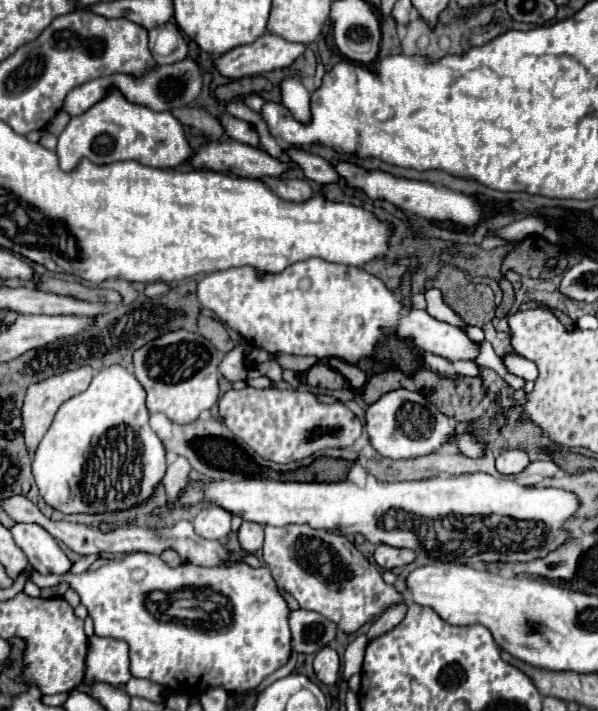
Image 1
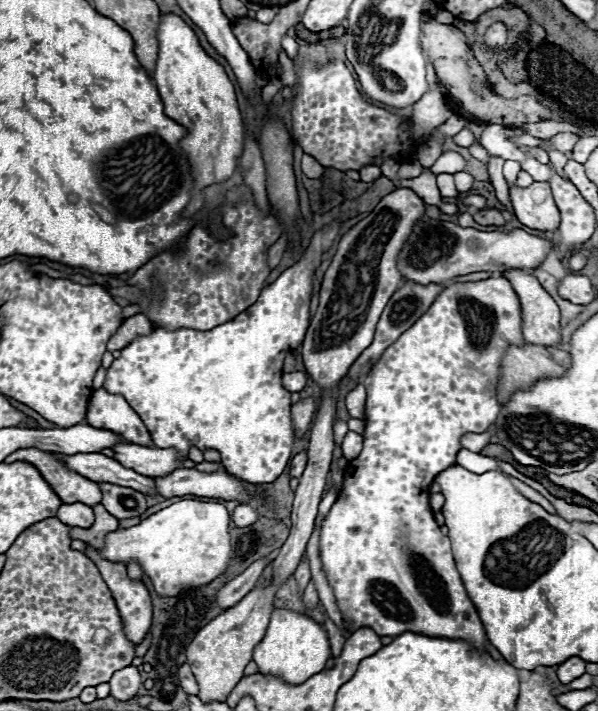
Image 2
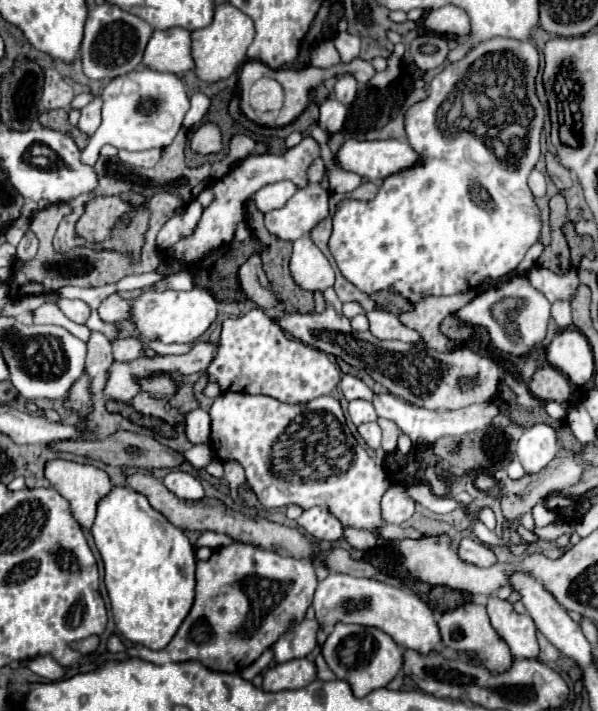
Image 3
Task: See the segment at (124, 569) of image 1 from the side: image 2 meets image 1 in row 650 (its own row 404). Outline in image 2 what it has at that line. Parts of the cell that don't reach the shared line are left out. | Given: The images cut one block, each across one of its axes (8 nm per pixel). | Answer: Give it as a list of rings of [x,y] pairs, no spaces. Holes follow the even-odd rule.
[[[344,220],[334,222],[332,226],[316,232],[300,262],[282,272],[278,280],[266,286],[258,300],[236,318],[204,332],[184,328],[170,332],[154,328],[152,334],[136,338],[122,350],[122,356],[108,368],[104,388],[126,398],[150,430],[154,446],[170,446],[178,450],[180,458],[188,456],[190,446],[200,450],[218,450],[224,470],[250,484],[270,484],[284,472],[292,454],[294,428],[290,418],[292,394],[282,388],[282,364],[278,362],[282,362],[286,354],[304,340],[310,318],[312,274],[320,264],[320,254],[332,246],[342,222]]]

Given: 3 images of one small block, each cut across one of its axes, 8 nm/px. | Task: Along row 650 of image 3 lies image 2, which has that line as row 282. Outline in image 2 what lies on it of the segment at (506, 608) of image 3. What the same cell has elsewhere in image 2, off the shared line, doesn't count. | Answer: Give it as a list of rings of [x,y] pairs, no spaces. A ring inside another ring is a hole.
[[[506,270],[504,276],[512,282],[522,306],[522,332],[528,344],[554,346],[560,344],[560,310],[550,294],[524,270]]]

